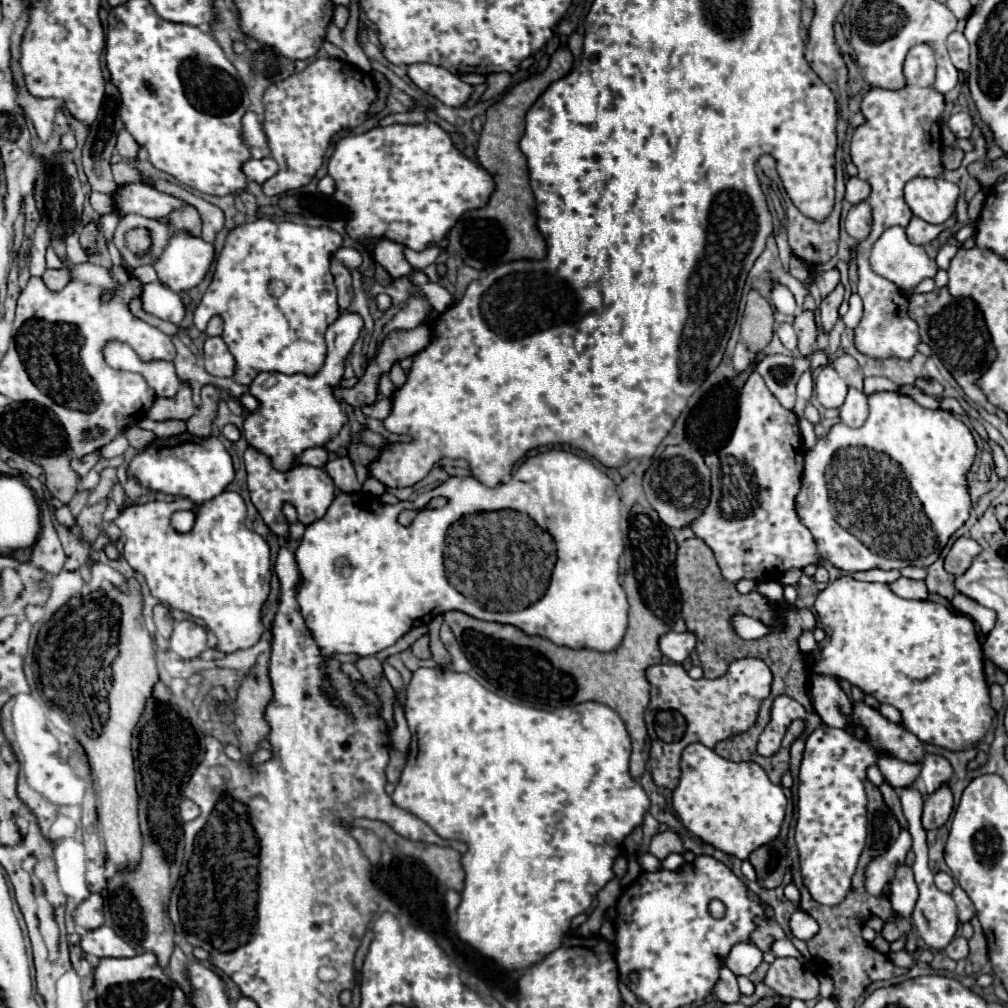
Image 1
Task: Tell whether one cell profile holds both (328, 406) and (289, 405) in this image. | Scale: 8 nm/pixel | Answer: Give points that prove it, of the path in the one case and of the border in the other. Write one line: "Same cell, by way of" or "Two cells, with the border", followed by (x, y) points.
Same cell, by way of (309, 407)

